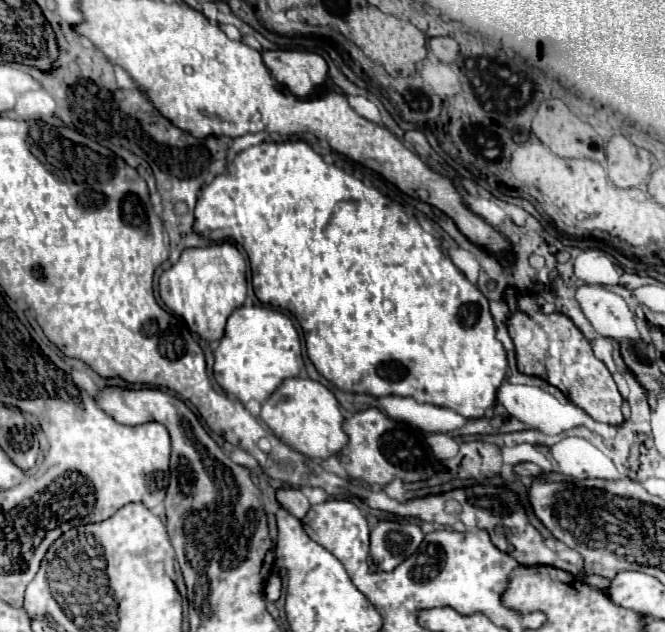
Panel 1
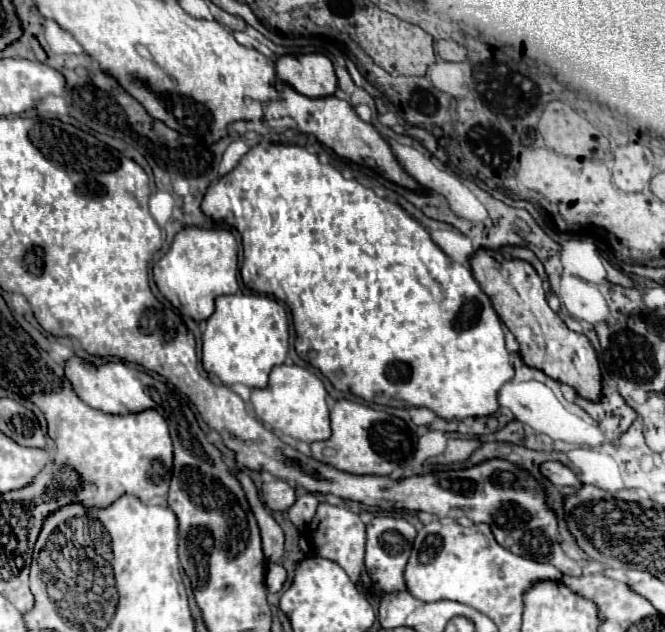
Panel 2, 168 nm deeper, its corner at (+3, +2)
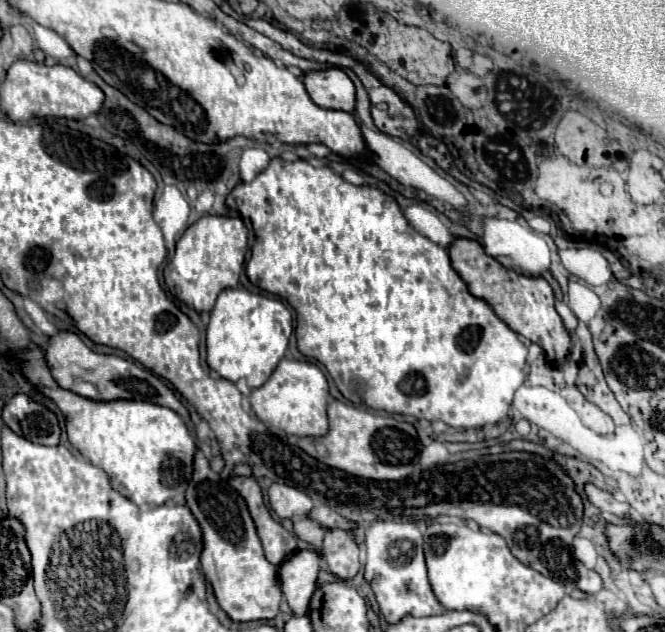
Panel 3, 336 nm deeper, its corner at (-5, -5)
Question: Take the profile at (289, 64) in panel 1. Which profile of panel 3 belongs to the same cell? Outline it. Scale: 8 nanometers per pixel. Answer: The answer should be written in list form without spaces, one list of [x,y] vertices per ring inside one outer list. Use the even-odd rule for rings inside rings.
[[[329,67],[325,71],[303,73],[303,83],[313,99],[323,109],[355,109],[355,85],[339,67]]]

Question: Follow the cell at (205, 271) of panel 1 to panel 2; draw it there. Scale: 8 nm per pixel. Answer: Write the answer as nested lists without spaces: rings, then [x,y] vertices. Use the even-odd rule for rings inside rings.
[[[183,228],[169,252],[155,262],[153,278],[159,292],[181,312],[195,322],[207,320],[215,310],[215,298],[223,294],[235,294],[239,290],[238,243],[227,228]]]

